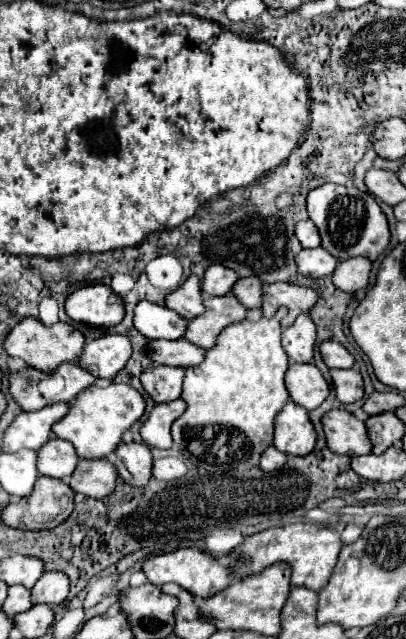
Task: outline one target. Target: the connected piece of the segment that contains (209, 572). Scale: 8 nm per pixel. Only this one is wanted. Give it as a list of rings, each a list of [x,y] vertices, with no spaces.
[[[190,546],[190,548],[180,548],[176,552],[170,552],[170,554],[160,554],[160,556],[152,556],[144,562],[142,566],[146,578],[154,584],[154,586],[162,586],[162,584],[168,584],[168,582],[174,582],[174,584],[180,584],[182,588],[186,588],[192,596],[196,598],[208,598],[224,588],[230,586],[232,582],[232,570],[228,566],[224,566],[222,562],[218,562],[212,554],[196,548],[196,546]]]

